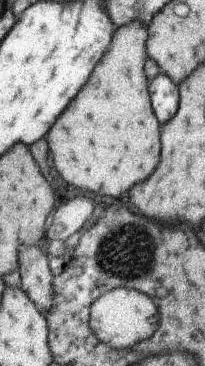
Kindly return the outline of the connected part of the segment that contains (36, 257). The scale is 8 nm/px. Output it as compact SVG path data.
M35 244L18 246L17 258L20 287L46 316L52 301L52 275L47 267L49 256L43 254L39 244Z

